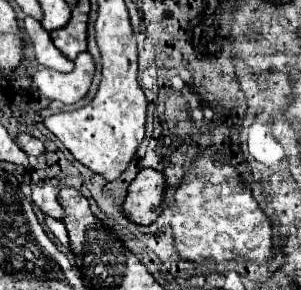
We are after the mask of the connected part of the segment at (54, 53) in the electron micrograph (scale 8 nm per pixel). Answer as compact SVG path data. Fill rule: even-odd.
M26 18L24 20L24 28L34 44L34 52L36 52L36 60L46 66L46 68L54 68L58 72L72 72L74 62L64 58L62 52L52 44L50 34L44 30L44 26L34 20L34 18Z

